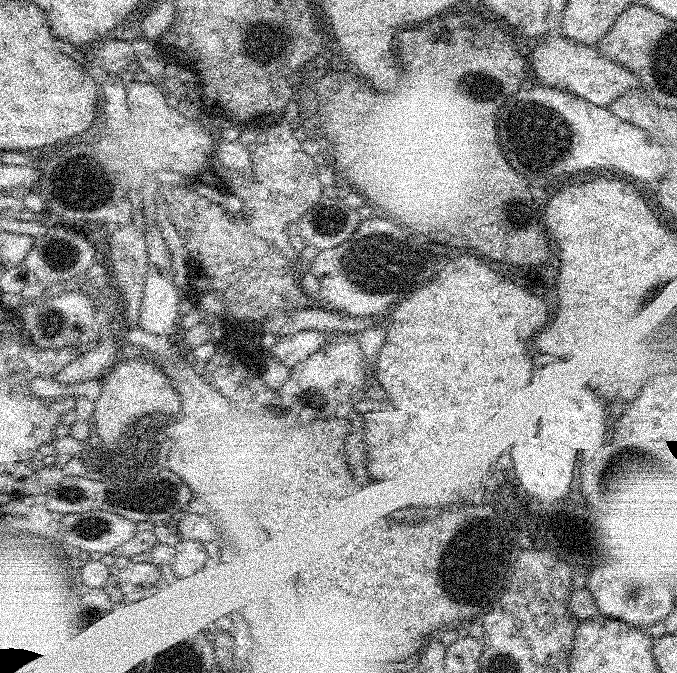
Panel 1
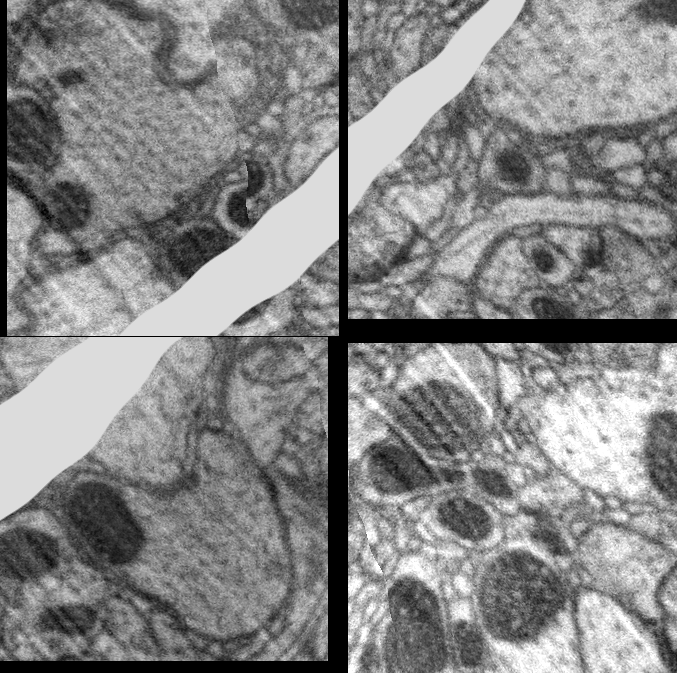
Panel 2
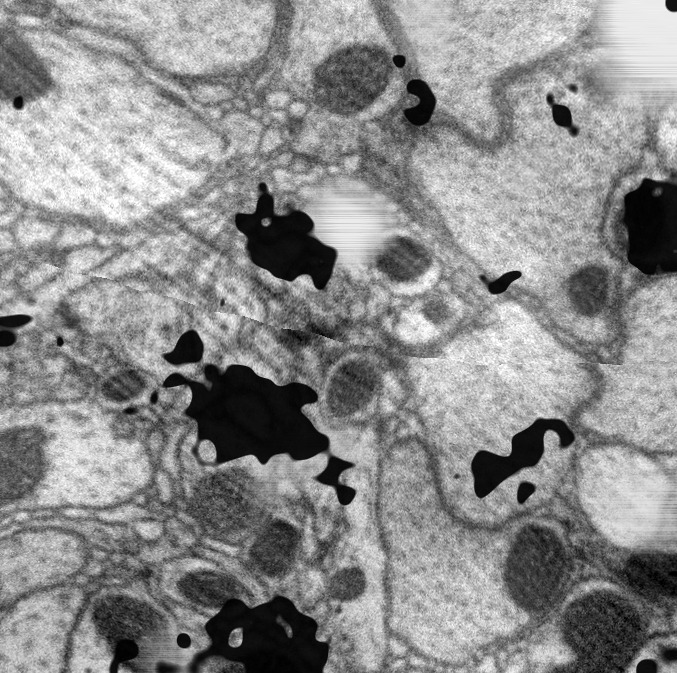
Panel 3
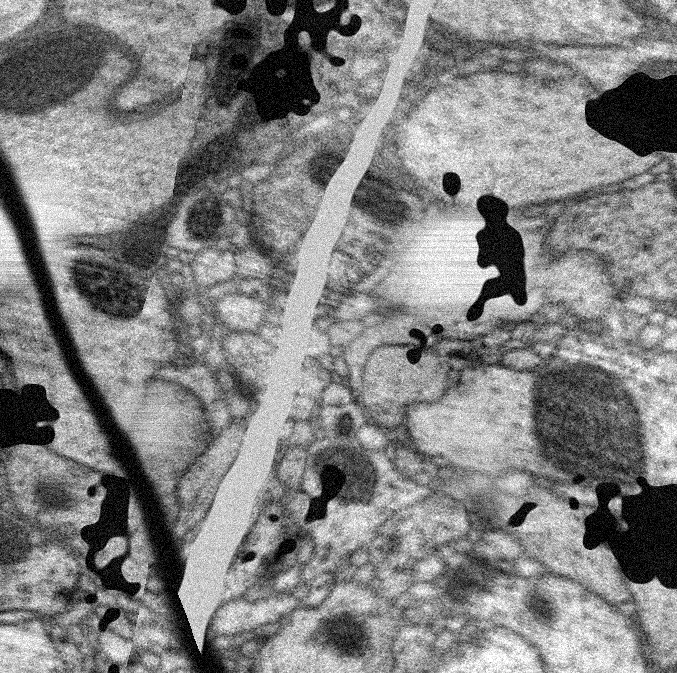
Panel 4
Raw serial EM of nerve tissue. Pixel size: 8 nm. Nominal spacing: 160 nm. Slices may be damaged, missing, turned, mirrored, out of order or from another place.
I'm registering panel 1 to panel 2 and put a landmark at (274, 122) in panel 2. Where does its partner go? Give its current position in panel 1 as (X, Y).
(299, 160)

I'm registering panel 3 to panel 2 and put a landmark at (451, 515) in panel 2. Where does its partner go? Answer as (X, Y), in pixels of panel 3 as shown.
(215, 593)

